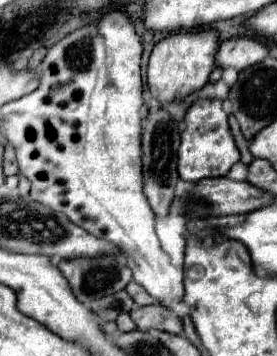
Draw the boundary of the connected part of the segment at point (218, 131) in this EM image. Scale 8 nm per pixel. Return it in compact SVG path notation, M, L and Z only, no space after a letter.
M202 99L194 103L186 117L186 131L182 133L182 141L178 147L178 175L184 181L200 181L206 177L222 177L230 171L234 163L240 161L240 151L230 135L228 115L222 109L222 101Z

